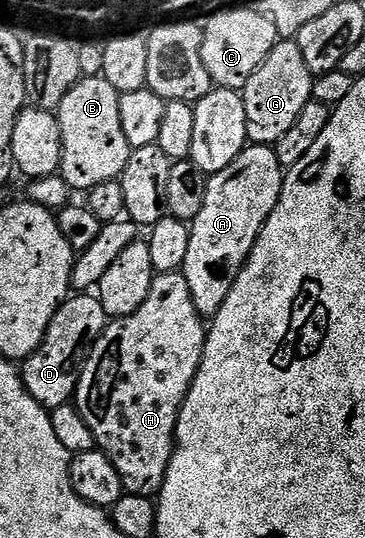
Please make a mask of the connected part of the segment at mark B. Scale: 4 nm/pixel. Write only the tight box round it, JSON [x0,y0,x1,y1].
[55,75,131,191]

